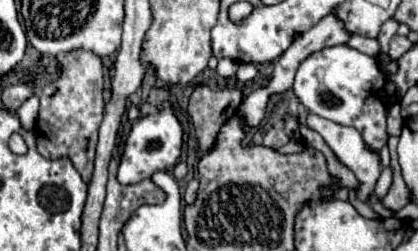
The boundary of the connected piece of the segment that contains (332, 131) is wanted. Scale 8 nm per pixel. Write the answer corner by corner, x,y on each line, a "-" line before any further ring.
309,113
305,123
317,131
325,143
335,151
341,163
345,163
361,181
357,189
357,197
361,201
367,201
369,193
373,193
375,181
379,177
381,165
379,155
375,151
369,151
365,141
361,139
361,133
355,127
341,127
339,123
333,123
329,119
321,119
319,115

